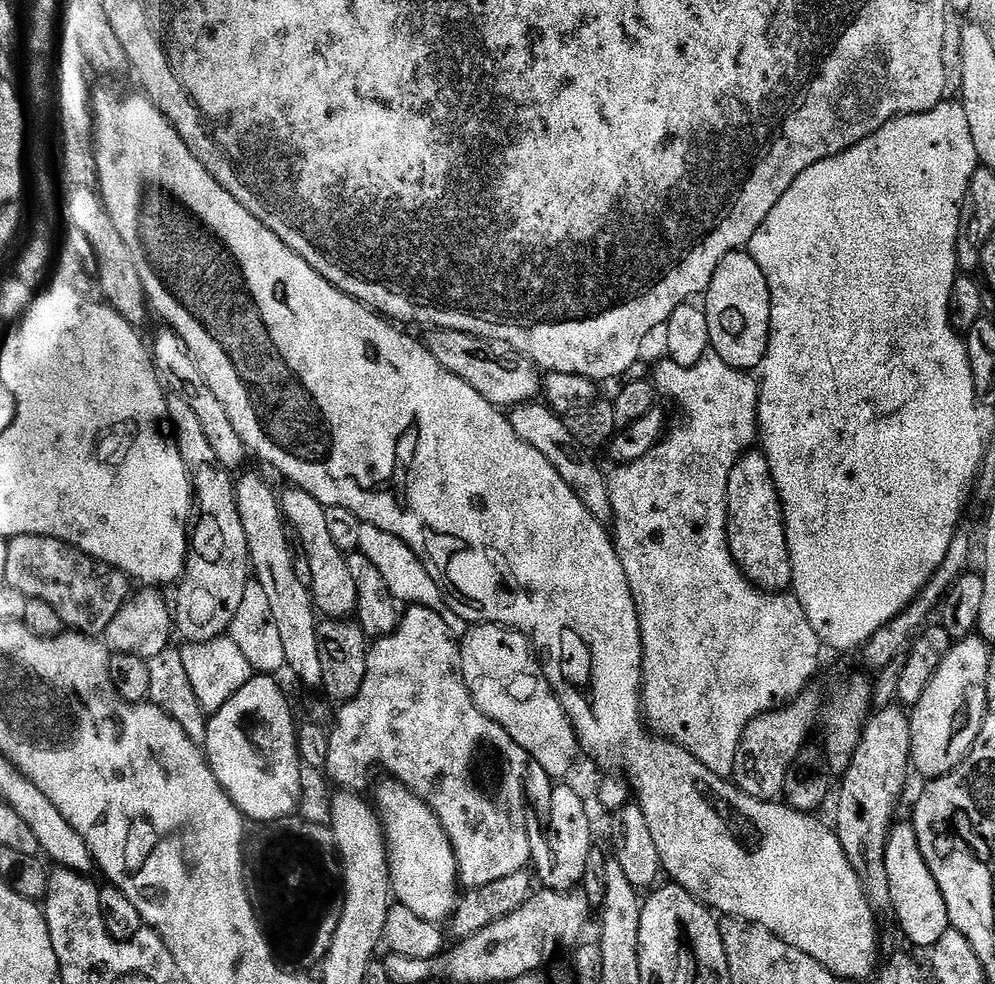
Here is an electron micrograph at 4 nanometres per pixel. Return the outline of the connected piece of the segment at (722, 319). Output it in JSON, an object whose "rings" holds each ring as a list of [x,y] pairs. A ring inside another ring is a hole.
{"rings":[[[747,251],[726,254],[716,267],[714,278],[706,293],[708,308],[703,309],[708,323],[708,342],[715,355],[732,368],[756,370],[763,365],[768,352],[770,330],[770,290],[762,270]]]}

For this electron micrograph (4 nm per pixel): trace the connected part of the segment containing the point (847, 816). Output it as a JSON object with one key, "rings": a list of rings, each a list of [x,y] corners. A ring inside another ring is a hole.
{"rings":[[[897,707],[884,708],[881,712],[876,710],[869,715],[852,764],[843,773],[840,801],[836,804],[836,837],[864,885],[864,891],[876,902],[888,900],[884,851],[897,819],[896,807],[908,780],[912,758],[912,722],[909,713],[903,707]]]}

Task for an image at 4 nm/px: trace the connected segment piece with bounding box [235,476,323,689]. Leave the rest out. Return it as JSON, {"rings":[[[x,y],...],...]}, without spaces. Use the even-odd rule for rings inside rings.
{"rings":[[[252,476],[237,479],[235,495],[251,563],[255,569],[257,566],[262,570],[258,579],[266,586],[269,610],[280,632],[287,669],[292,670],[304,685],[319,689],[323,685],[323,676],[316,607],[307,583],[298,576],[279,497],[268,485]]]}

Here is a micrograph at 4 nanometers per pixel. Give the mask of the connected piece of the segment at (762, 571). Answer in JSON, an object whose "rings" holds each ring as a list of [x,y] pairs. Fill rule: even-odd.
{"rings":[[[745,451],[728,479],[728,548],[749,584],[772,594],[783,593],[791,585],[792,563],[788,553],[788,535],[784,529],[784,507],[780,505],[780,495],[776,492],[772,471],[763,451]]]}

